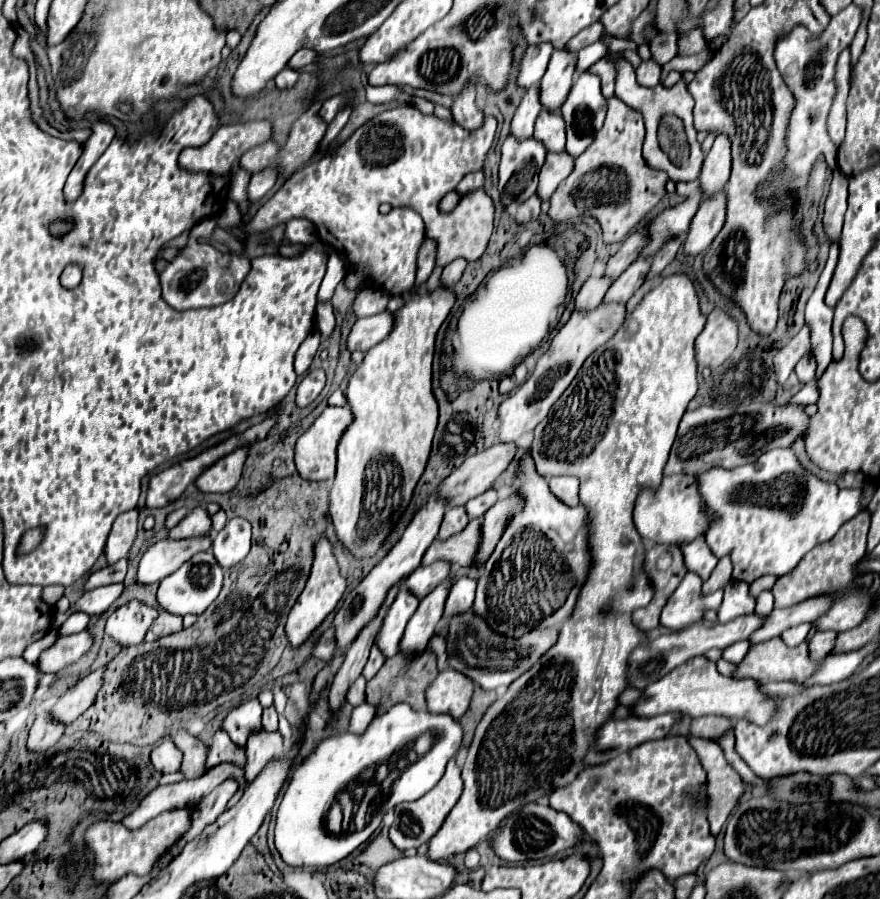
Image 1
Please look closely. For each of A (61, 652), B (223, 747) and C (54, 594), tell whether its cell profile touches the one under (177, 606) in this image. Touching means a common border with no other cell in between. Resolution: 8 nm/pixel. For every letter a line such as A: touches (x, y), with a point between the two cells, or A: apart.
A: apart
B: apart
C: apart

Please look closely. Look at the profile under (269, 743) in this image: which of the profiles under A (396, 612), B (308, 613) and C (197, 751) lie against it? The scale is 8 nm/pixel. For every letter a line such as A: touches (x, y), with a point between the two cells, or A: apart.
A: apart
B: apart
C: apart

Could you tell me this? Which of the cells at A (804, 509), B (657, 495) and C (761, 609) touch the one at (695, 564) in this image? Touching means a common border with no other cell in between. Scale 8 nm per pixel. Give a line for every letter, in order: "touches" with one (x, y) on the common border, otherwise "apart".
A: touches (710, 548)
B: touches (690, 540)
C: apart

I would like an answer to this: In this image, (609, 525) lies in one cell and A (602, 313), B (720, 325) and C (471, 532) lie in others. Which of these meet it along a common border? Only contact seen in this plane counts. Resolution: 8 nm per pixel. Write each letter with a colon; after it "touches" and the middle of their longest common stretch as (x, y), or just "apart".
A: touches (579, 370)
B: touches (695, 346)
C: apart

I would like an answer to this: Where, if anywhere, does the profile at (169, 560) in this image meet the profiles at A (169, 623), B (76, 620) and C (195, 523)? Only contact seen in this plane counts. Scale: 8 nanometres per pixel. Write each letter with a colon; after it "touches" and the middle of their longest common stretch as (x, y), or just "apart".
A: apart
B: apart
C: touches (189, 538)

